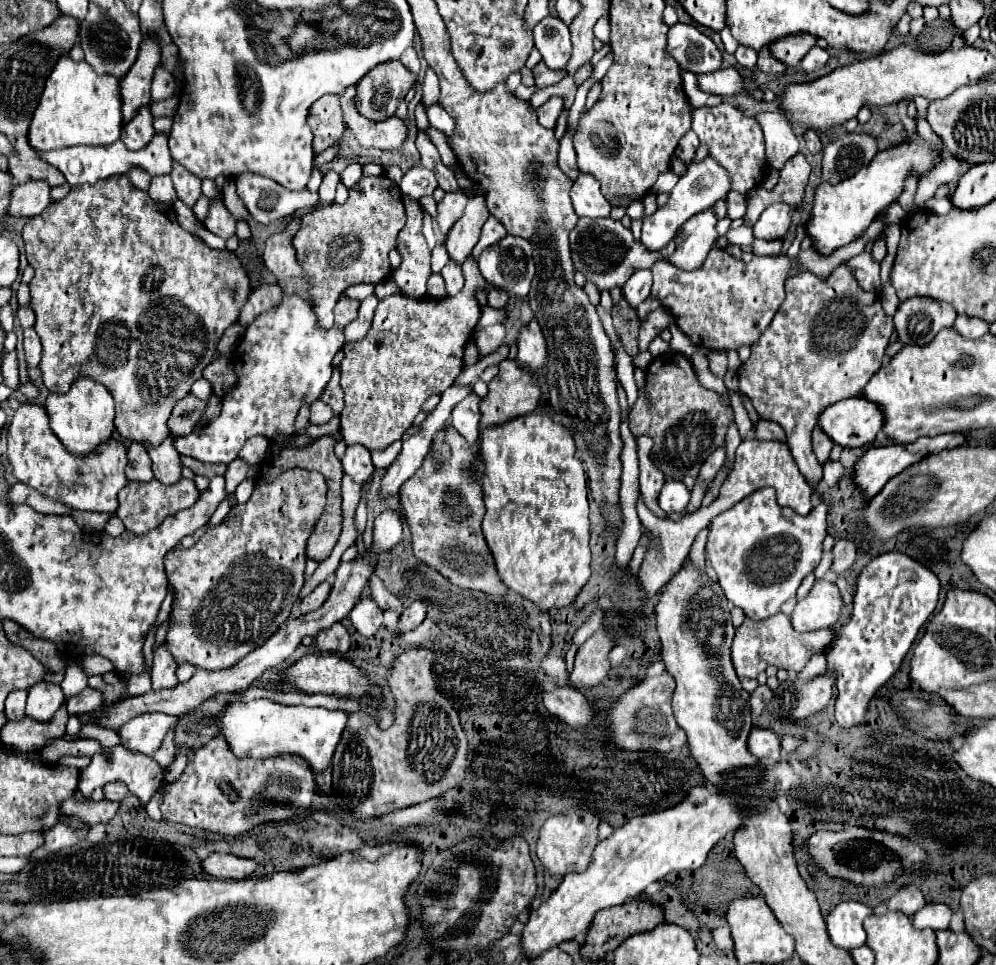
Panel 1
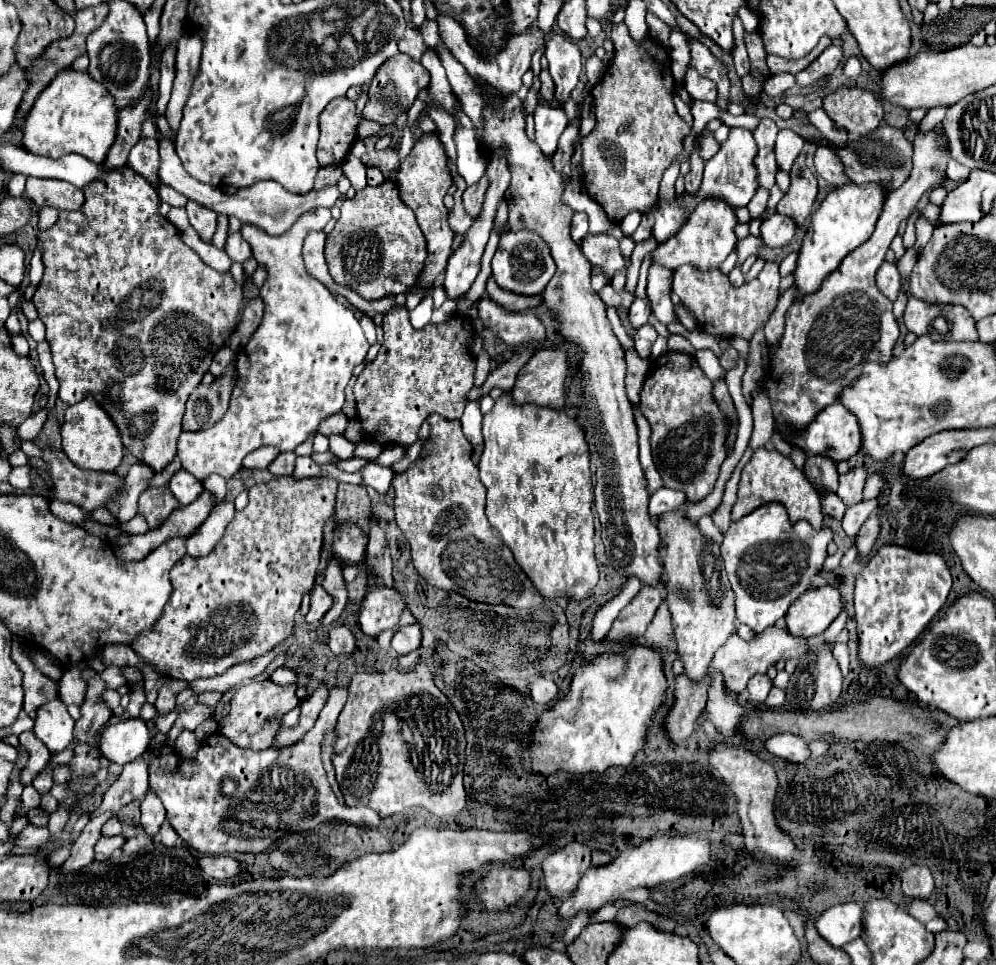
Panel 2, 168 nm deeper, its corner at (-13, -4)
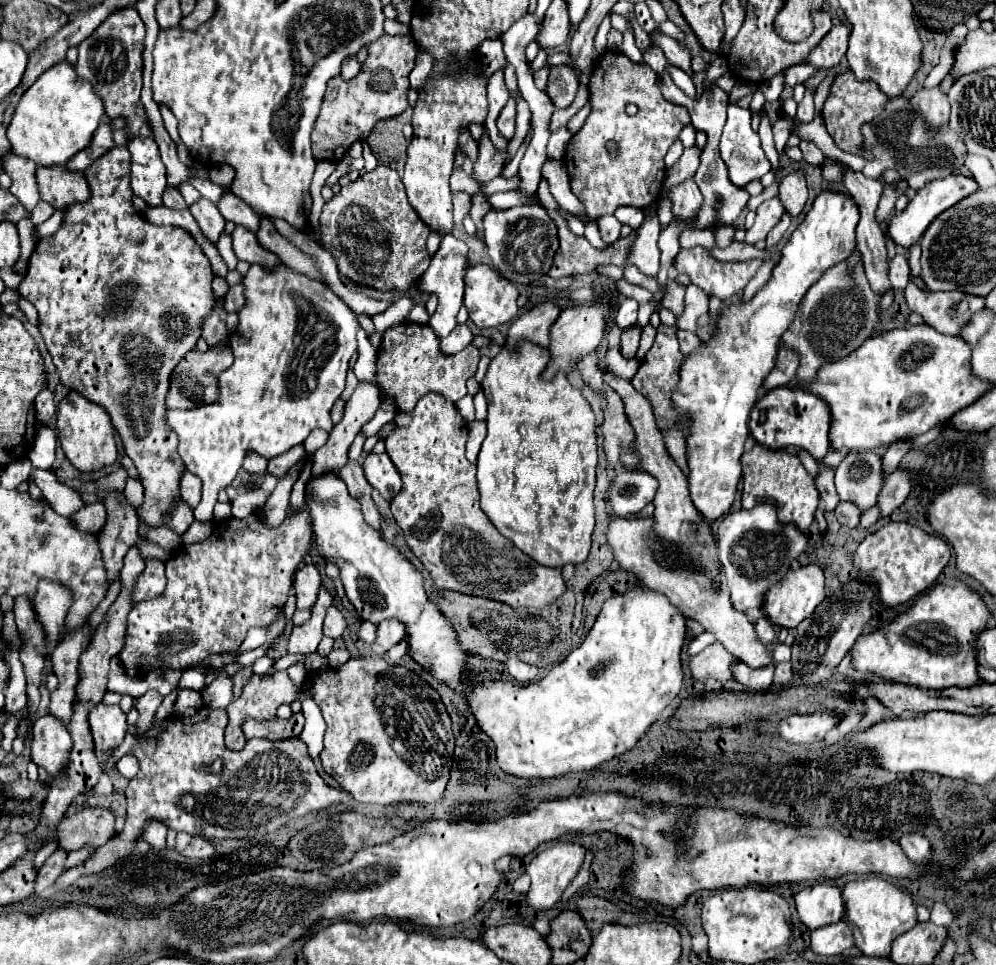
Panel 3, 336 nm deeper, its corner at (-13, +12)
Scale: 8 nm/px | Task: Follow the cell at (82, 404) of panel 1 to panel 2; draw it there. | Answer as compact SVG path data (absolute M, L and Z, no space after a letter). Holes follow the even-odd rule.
M87 396L83 402L67 408L65 420L61 424L61 440L61 448L67 458L83 470L113 472L121 464L123 444L117 426L113 424L113 420L109 420L109 416L105 416L105 410L97 404L97 400L93 400L93 396Z

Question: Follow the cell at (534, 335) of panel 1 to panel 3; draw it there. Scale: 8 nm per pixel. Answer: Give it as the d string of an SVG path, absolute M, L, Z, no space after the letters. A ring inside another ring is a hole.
M475 264L467 270L465 274L465 300L463 304L469 310L469 318L479 326L479 328L493 328L499 324L513 322L519 316L519 306L517 306L519 290L513 282L505 280L499 276L497 270L493 270L487 264Z

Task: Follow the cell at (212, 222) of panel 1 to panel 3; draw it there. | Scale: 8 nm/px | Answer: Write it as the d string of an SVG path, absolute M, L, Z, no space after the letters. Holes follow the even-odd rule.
M235 226L231 238L233 238L233 250L239 260L247 260L251 264L267 264L267 266L273 266L279 262L279 258L273 252L265 250L259 244L257 236L253 232L249 232L247 228Z

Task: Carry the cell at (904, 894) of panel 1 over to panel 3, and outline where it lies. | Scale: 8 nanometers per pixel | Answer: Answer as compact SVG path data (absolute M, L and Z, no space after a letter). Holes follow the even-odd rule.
M905 834L899 840L905 856L913 862L913 864L925 864L931 856L931 844L925 836L921 834Z

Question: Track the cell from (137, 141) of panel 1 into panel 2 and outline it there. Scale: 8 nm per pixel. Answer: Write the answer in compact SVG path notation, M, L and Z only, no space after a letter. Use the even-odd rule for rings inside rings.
M139 140L137 146L129 152L127 166L131 166L137 174L141 174L153 188L159 188L161 178L159 178L159 144L157 140Z

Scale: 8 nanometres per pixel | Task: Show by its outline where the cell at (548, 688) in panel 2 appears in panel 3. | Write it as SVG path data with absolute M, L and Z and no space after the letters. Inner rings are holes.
M507 660L505 662L507 666L507 672L521 684L529 684L529 682L535 682L537 676L539 676L539 668L537 666L531 666L531 664L525 664L521 660Z

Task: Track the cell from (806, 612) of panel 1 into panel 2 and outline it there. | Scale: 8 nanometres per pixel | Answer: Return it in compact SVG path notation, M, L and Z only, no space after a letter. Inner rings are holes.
M833 586L809 588L801 594L785 614L785 626L789 634L813 638L819 636L841 612L841 596Z

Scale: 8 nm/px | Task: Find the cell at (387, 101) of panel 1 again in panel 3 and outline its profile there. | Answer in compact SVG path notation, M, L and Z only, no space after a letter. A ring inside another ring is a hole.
M383 34L381 40L369 44L367 50L369 56L353 80L345 82L341 76L335 76L327 84L323 106L311 132L313 156L317 160L335 162L335 154L345 152L355 140L367 138L377 120L397 116L407 108L409 74L417 56L415 40L411 36Z

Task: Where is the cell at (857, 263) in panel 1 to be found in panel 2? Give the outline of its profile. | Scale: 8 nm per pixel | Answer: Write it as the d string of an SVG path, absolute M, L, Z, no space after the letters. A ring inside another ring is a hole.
M893 262L881 264L881 268L877 272L877 286L891 302L897 300L899 290L901 290L901 274L897 270L897 264L893 264Z

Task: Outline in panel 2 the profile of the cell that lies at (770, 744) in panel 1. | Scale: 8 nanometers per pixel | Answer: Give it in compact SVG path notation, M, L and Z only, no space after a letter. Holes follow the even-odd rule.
M777 734L765 742L765 748L787 762L805 762L809 758L807 744L793 734Z

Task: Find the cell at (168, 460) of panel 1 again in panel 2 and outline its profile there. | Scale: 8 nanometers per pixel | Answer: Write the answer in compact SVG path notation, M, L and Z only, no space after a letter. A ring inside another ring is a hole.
M179 470L169 482L169 490L173 492L179 504L187 506L199 498L199 494L203 492L203 484L197 482L195 476L189 476L185 470Z

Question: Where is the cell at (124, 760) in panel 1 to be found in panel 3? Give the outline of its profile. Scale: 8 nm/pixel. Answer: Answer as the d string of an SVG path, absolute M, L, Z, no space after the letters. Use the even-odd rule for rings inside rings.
M149 820L149 824L145 824L145 832L143 832L145 842L149 842L155 850L161 850L165 846L165 838L167 838L167 828L165 824L161 824L161 820Z

